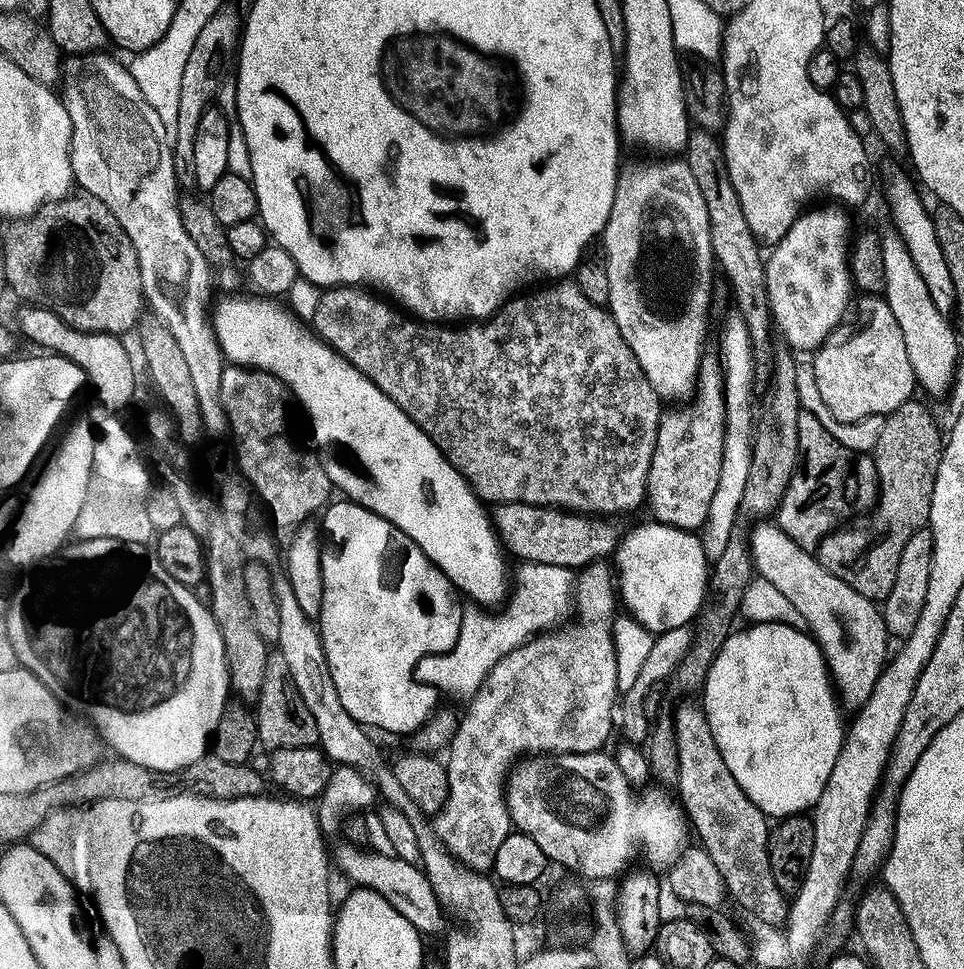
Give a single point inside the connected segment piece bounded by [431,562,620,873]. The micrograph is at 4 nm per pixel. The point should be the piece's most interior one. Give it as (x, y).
(558, 692)

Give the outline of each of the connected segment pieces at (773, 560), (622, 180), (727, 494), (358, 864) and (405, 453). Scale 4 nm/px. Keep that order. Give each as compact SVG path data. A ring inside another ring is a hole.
M760 522L757 524L760 525L752 532L752 560L756 563L758 576L766 579L779 593L784 594L798 613L806 618L807 631L820 645L820 651L824 653L824 663L828 666L830 679L839 699L845 705L848 703L852 710L861 709L871 697L875 682L881 675L882 665L885 663L884 651L887 650L889 641L886 639L881 609L867 596L858 594L858 590L842 582L842 578L830 574L830 570L821 566L819 559L813 553L811 556L802 545L795 544L797 541L787 536L775 523Z
M685 159L659 160L662 161L625 165L617 175L614 205L600 236L606 254L604 272L608 275L606 307L656 395L664 402L684 402L696 391L696 376L706 355L704 334L708 330L708 307L712 304L712 266L714 270L710 218Z
M731 314L720 330L720 352L718 351L718 359L721 363L721 371L724 374L724 438L723 438L723 456L720 459L718 486L715 487L714 497L710 500L710 508L707 511L707 522L700 530L701 544L704 554L710 562L716 562L726 552L736 516L741 513L743 502L744 488L746 480L748 480L748 472L750 470L752 443L754 431L754 402L752 398L752 390L754 391L754 362L753 348L751 346L750 334L748 328L737 314Z
M351 842L334 852L334 868L341 872L346 879L352 880L352 884L361 888L368 888L372 892L382 894L394 910L397 910L417 932L426 935L440 931L444 926L445 909L440 905L440 900L434 894L430 886L428 876L423 869L405 859L393 855L382 855L369 849L357 846Z
M224 294L220 297L221 300L215 301L214 307L210 312L212 321L212 332L218 337L223 337L223 332L228 332L232 328L232 332L236 335L236 344L240 347L240 353L236 353L234 349L225 347L223 349L225 361L229 365L242 368L257 368L260 372L269 372L274 378L282 381L285 389L293 397L300 399L302 407L308 411L308 416L312 419L312 436L316 439L315 447L318 449L318 455L324 462L324 469L330 478L333 489L340 488L345 497L351 500L353 504L360 504L363 508L368 508L374 514L378 514L382 518L386 518L396 529L402 534L406 534L420 547L426 554L426 558L430 558L430 562L436 565L438 570L442 570L442 574L446 574L448 581L456 587L457 593L465 594L472 599L471 603L476 606L500 606L505 603L506 597L510 592L510 568L504 565L504 556L506 557L505 549L500 543L500 537L497 536L495 528L492 527L492 518L489 509L485 507L475 490L466 482L466 478L462 478L462 474L458 474L456 467L443 456L438 450L438 446L434 446L434 442L427 434L419 428L410 417L397 406L390 398L386 398L386 394L382 394L382 390L378 390L378 386L374 386L374 382L370 382L358 369L349 362L340 357L330 345L324 343L315 331L307 323L301 322L296 313L289 310L285 305L280 305L272 298L257 298L258 300L239 300L239 295ZM264 344L264 352L272 361L260 360L260 347Z

